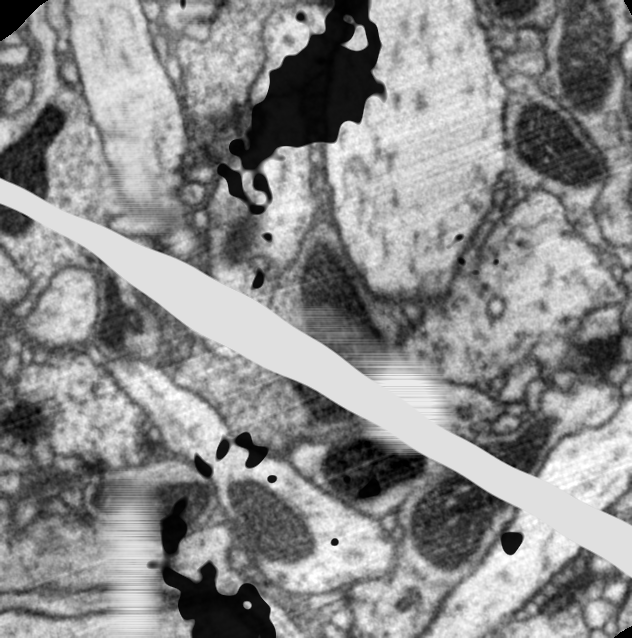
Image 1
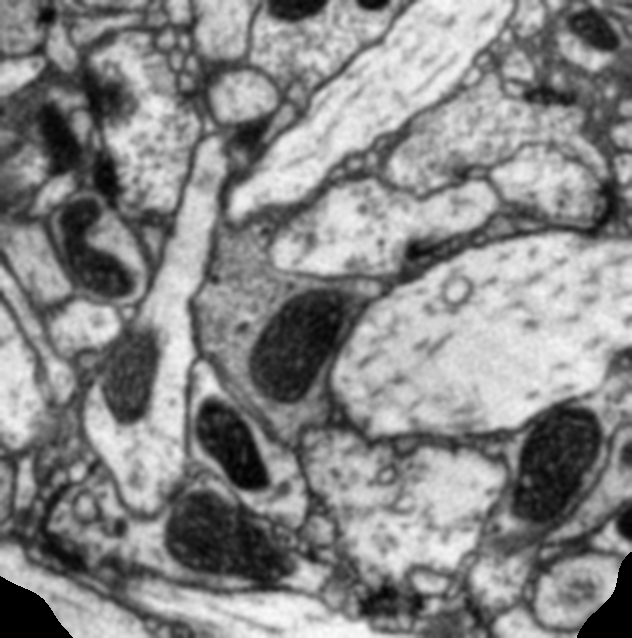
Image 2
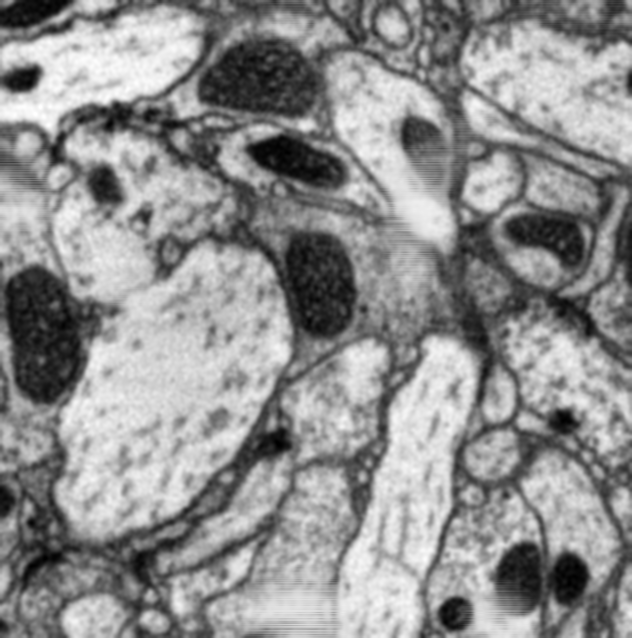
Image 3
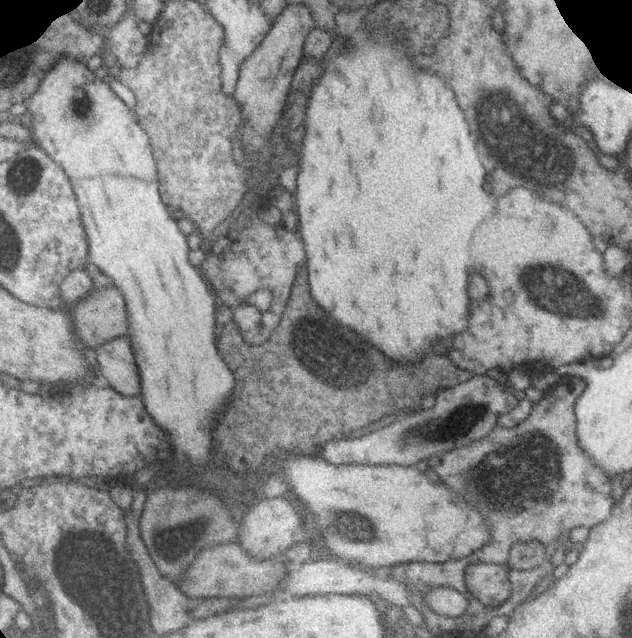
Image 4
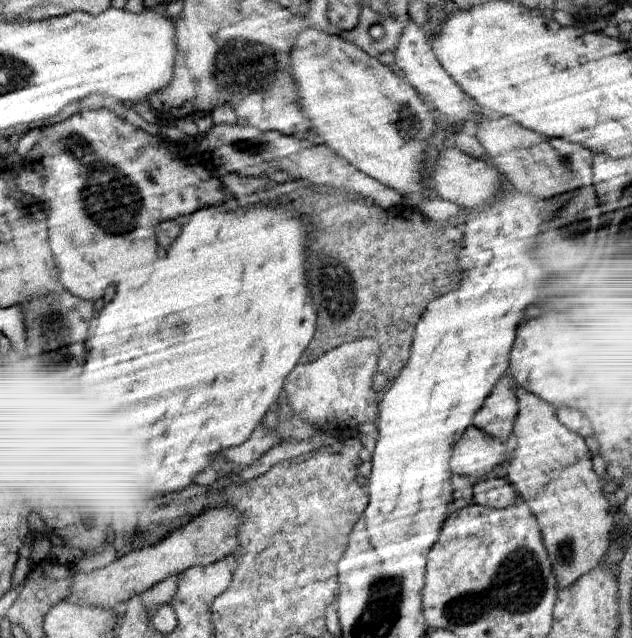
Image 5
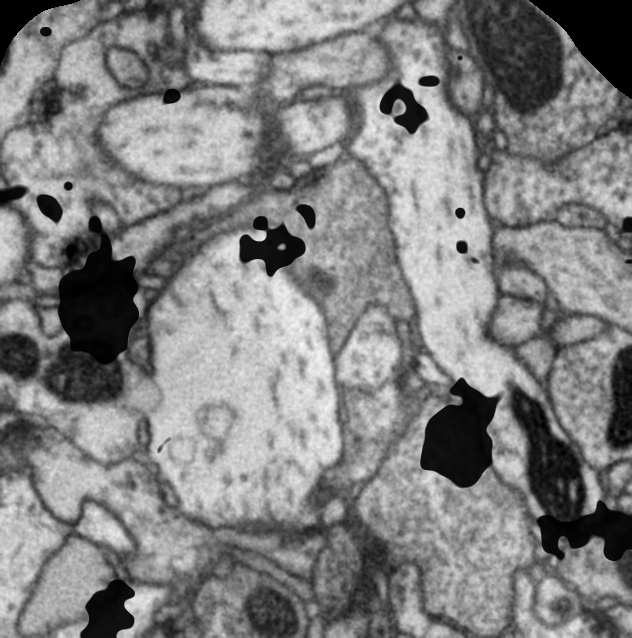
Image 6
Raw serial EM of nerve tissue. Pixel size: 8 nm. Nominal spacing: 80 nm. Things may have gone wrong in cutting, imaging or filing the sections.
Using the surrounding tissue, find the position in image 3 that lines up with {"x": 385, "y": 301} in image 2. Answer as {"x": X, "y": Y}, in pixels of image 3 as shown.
{"x": 270, "y": 374}

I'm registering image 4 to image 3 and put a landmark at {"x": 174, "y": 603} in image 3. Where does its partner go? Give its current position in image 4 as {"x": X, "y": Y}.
{"x": 252, "y": 8}

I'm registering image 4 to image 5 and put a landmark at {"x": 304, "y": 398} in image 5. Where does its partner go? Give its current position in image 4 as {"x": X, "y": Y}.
{"x": 277, "y": 249}

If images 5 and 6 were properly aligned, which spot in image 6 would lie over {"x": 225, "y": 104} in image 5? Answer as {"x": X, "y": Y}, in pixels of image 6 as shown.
{"x": 105, "y": 219}

